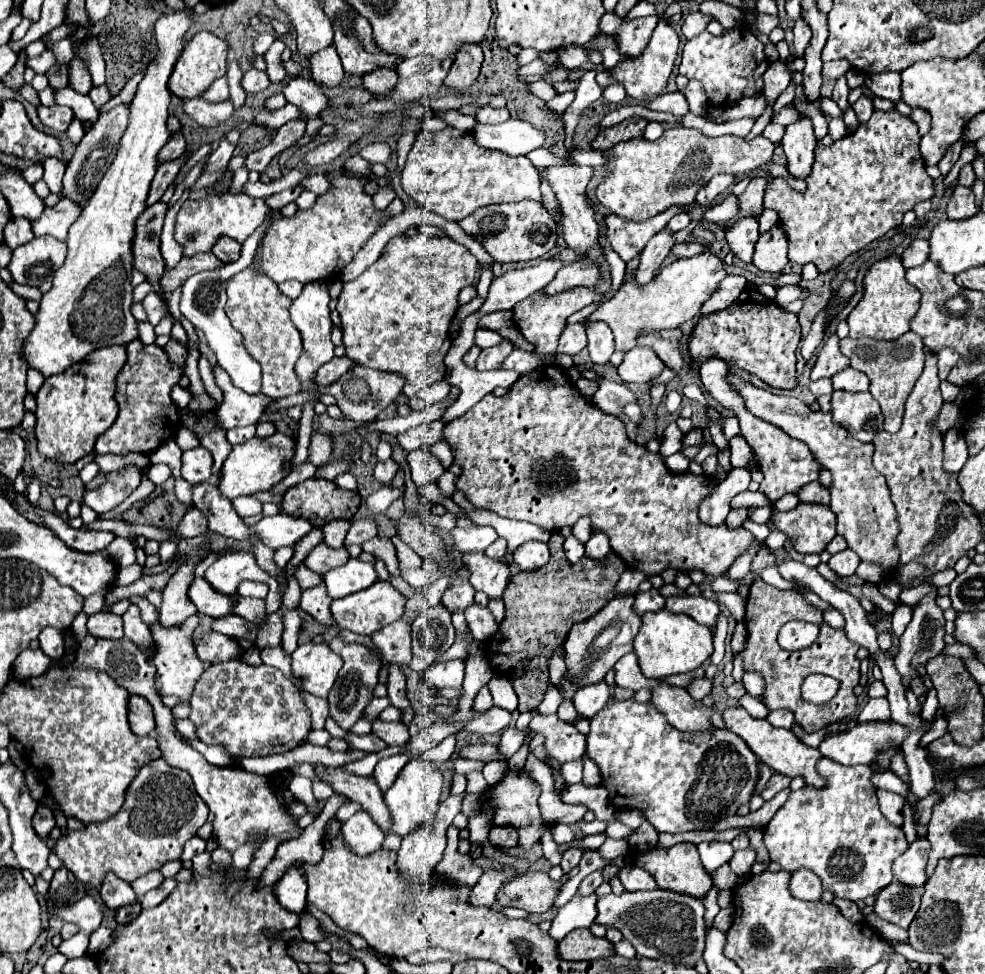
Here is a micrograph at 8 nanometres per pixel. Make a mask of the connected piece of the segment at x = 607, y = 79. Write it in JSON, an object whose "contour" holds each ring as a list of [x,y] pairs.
{"contour":[[[660,20],[648,40],[648,46],[644,48],[644,52],[640,56],[624,56],[614,68],[606,68],[606,70],[598,72],[596,82],[600,88],[608,88],[614,82],[622,84],[626,90],[626,96],[632,100],[638,100],[638,102],[652,100],[666,88],[666,82],[668,82],[674,62],[676,62],[676,52],[678,52],[678,34],[670,26],[670,22]]]}

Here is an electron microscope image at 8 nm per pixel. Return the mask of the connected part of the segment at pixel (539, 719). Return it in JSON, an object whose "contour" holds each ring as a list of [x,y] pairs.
{"contour":[[[532,710],[532,720],[528,724],[530,732],[544,736],[544,750],[548,758],[564,764],[580,760],[586,752],[586,736],[576,730],[576,726],[562,722],[558,714],[538,714]]]}

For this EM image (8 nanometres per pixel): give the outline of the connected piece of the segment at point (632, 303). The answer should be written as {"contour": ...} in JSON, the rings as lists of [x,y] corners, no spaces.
{"contour":[[[700,252],[692,258],[680,258],[664,266],[652,284],[636,288],[636,284],[624,284],[612,300],[602,304],[588,320],[604,320],[614,332],[616,350],[632,350],[636,346],[636,334],[640,330],[652,332],[662,328],[676,328],[678,324],[694,318],[702,304],[718,290],[720,282],[726,278],[726,264],[716,252]]]}

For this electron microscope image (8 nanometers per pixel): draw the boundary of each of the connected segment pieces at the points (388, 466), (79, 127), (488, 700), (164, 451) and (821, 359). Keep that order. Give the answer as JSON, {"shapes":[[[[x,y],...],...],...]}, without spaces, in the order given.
{"shapes":[[[[386,460],[386,462],[378,462],[376,470],[374,470],[374,478],[380,484],[390,484],[390,480],[396,476],[398,472],[398,464],[394,460]]],[[[74,119],[68,127],[66,134],[74,145],[78,145],[85,134],[82,122],[78,119]]],[[[482,686],[480,692],[478,692],[478,696],[476,696],[476,700],[474,700],[474,710],[476,712],[484,712],[488,708],[492,708],[492,696],[490,696],[488,686]]],[[[168,440],[166,444],[162,444],[160,448],[156,448],[156,452],[150,454],[150,464],[168,464],[172,470],[174,478],[180,478],[180,456],[182,450],[174,444],[174,440]]],[[[832,334],[822,350],[818,352],[818,358],[812,366],[812,372],[810,372],[810,378],[812,380],[818,380],[818,378],[832,378],[836,372],[844,370],[848,366],[848,358],[840,352],[838,348],[838,336]]]]}

